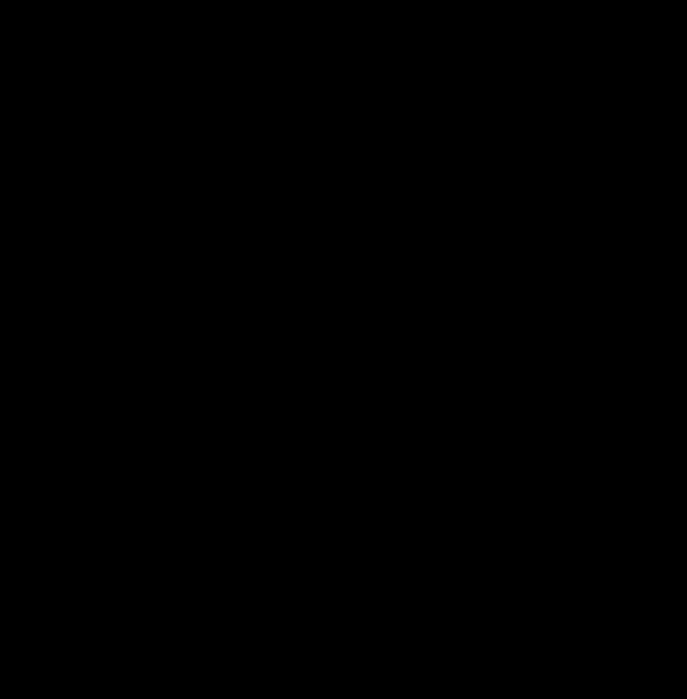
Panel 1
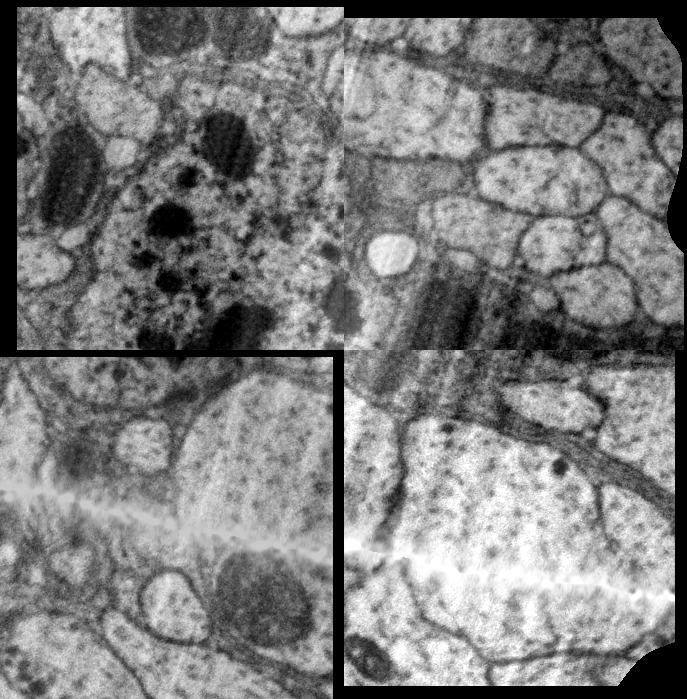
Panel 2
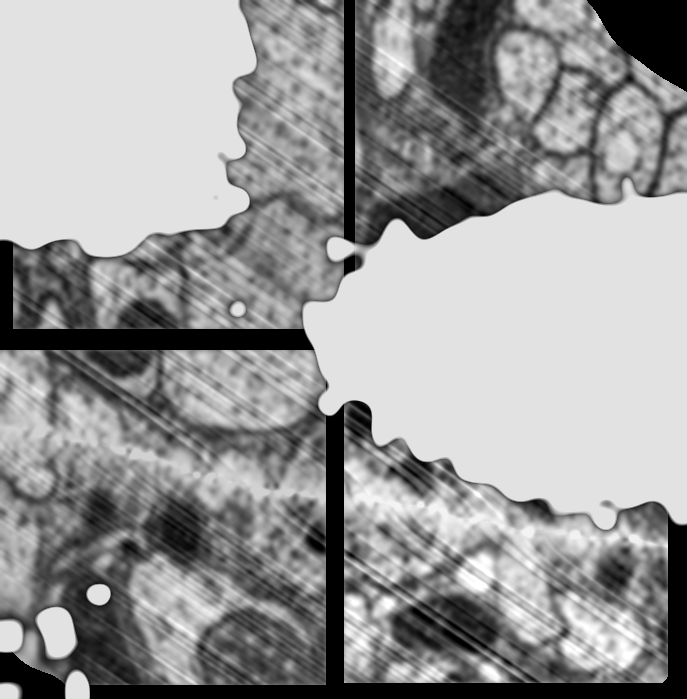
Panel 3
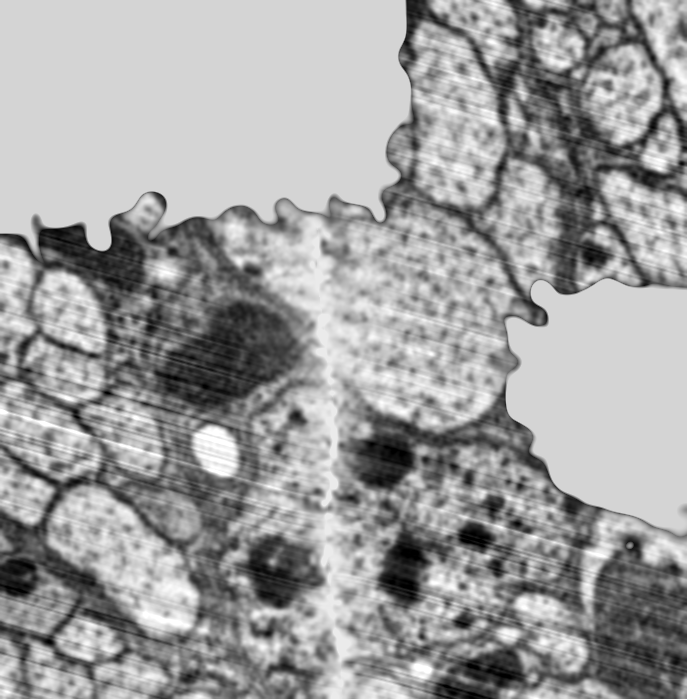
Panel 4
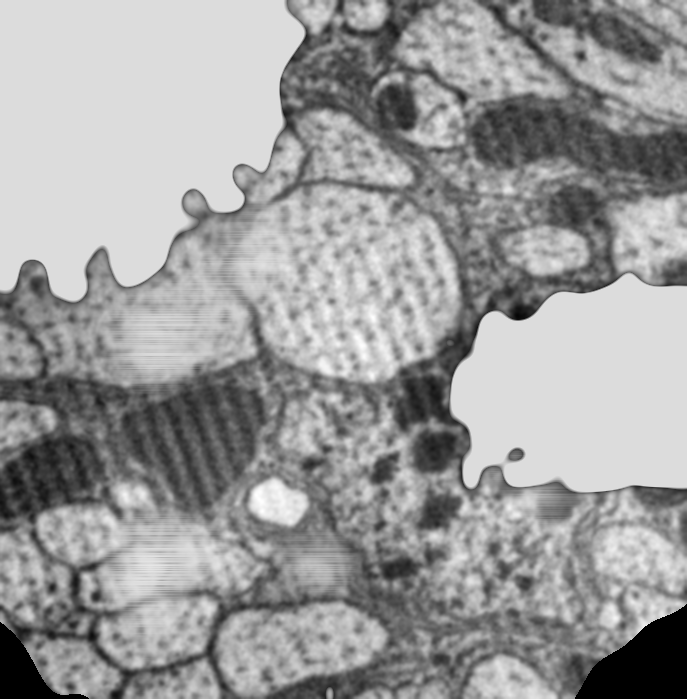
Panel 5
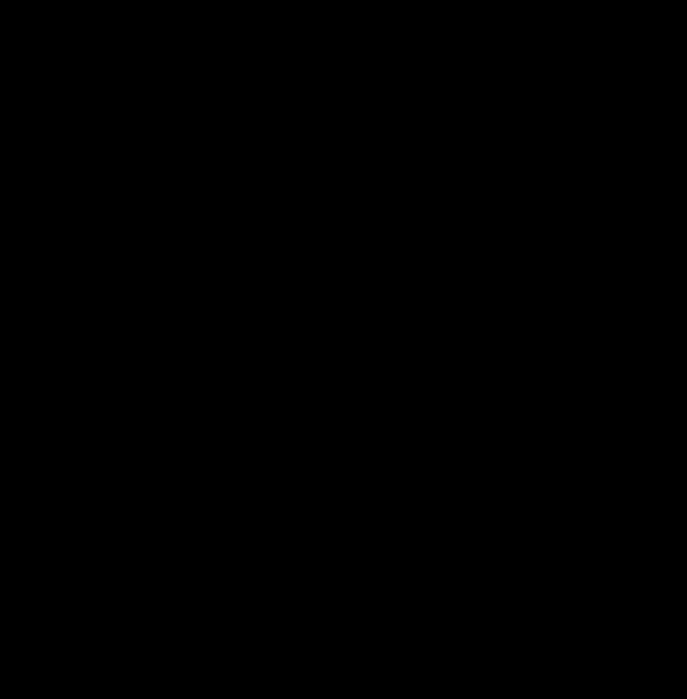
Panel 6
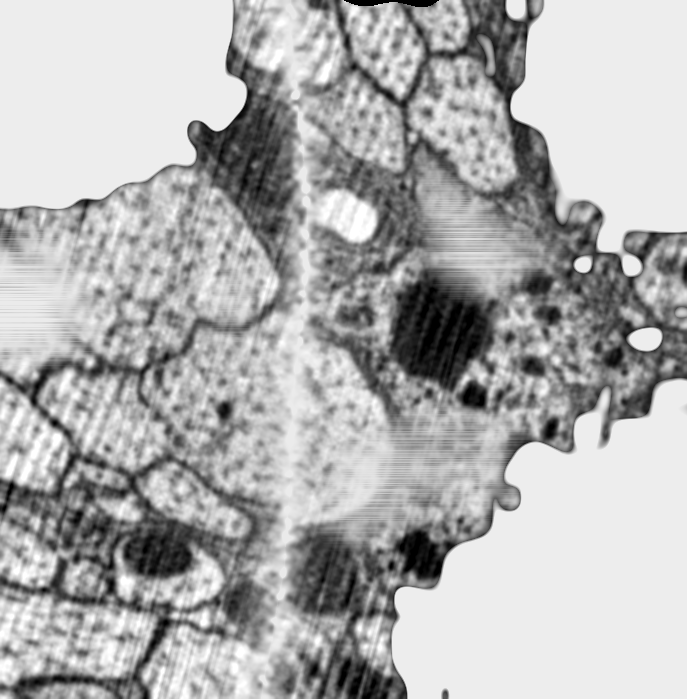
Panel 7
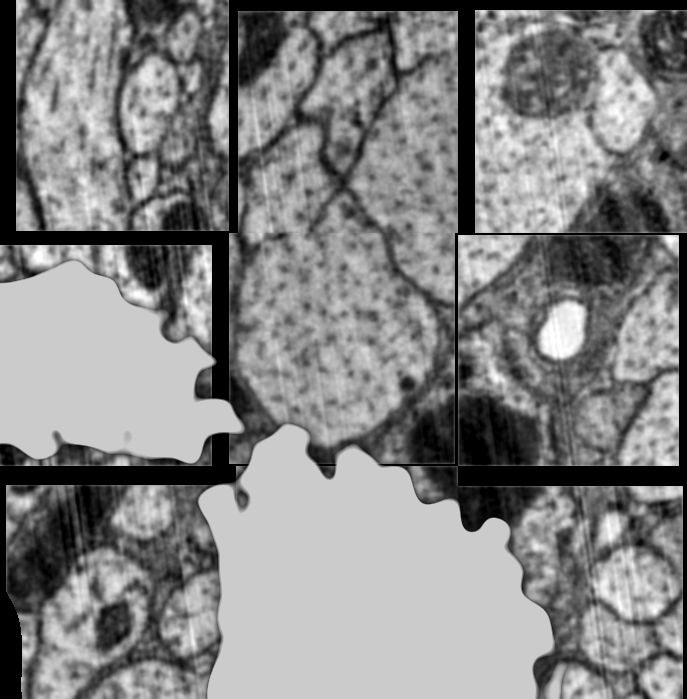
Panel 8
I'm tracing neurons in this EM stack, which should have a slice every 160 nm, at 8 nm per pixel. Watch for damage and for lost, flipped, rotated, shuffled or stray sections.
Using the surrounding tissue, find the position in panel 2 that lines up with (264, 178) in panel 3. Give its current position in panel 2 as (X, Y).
(414, 497)

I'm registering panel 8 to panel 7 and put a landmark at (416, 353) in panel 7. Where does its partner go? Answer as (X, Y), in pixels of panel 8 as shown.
(439, 437)

